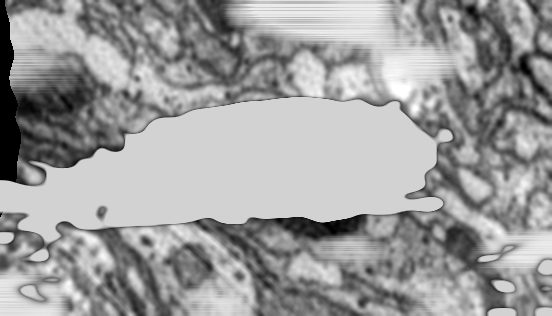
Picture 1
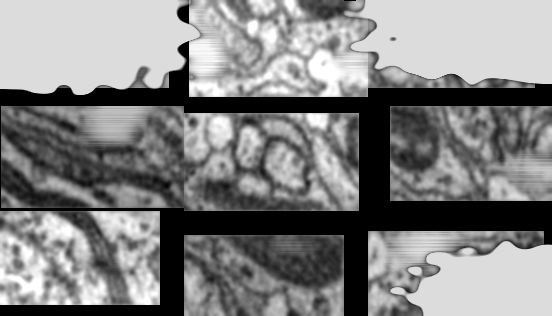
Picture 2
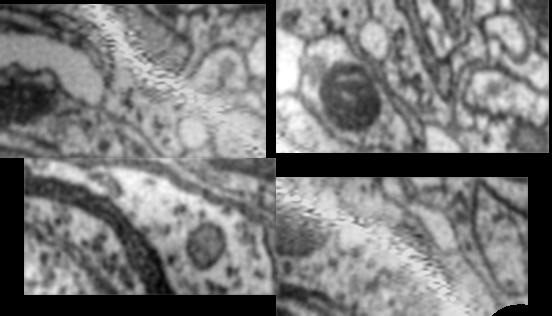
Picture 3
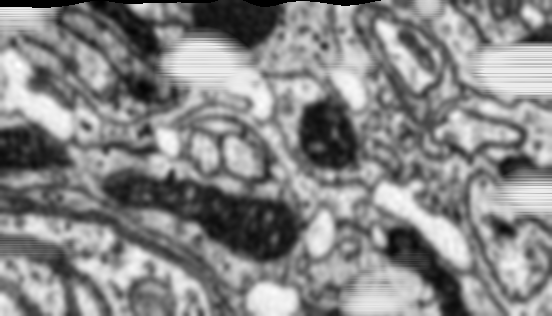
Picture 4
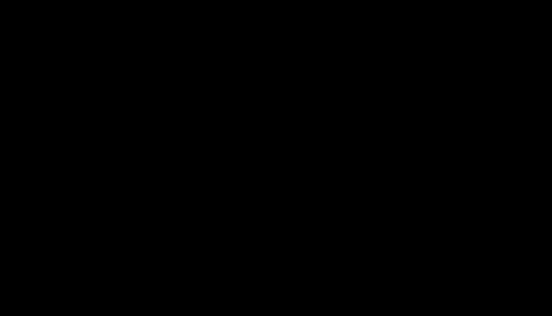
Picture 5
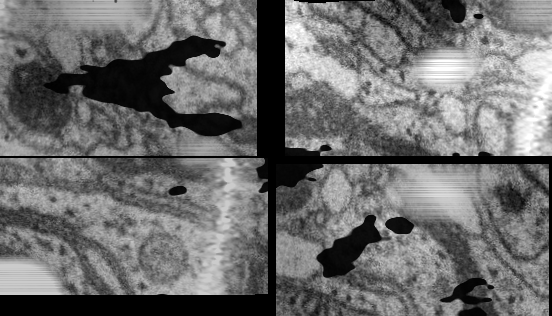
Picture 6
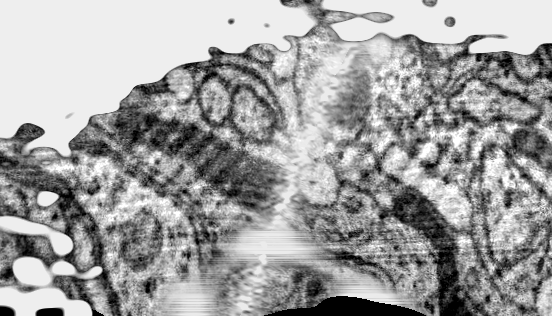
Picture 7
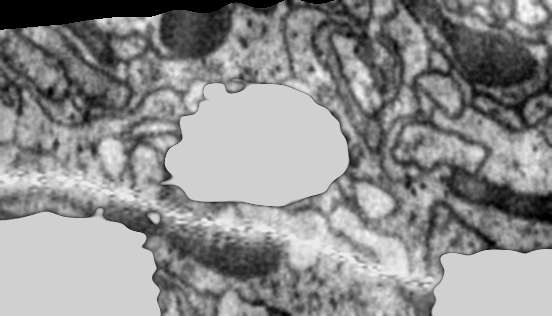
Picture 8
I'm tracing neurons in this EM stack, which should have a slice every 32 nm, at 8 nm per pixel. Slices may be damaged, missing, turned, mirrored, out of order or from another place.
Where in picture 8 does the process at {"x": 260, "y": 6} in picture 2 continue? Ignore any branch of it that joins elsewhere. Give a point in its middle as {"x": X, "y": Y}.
{"x": 125, "y": 49}

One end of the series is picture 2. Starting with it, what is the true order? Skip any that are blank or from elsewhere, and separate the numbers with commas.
2, 3, 8, 1, 7, 4, 6

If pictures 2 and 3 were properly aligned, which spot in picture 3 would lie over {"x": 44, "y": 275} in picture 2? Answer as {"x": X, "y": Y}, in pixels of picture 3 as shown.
{"x": 79, "y": 284}

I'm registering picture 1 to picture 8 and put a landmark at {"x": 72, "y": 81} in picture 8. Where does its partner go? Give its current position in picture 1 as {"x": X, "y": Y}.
{"x": 188, "y": 45}

